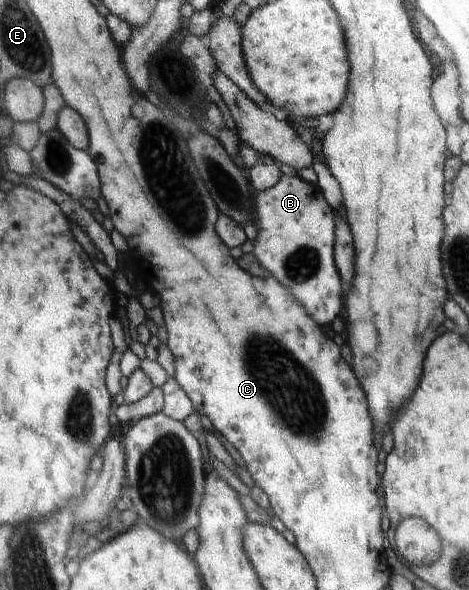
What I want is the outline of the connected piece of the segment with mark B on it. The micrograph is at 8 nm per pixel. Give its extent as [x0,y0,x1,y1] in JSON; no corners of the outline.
[253,174,341,326]

